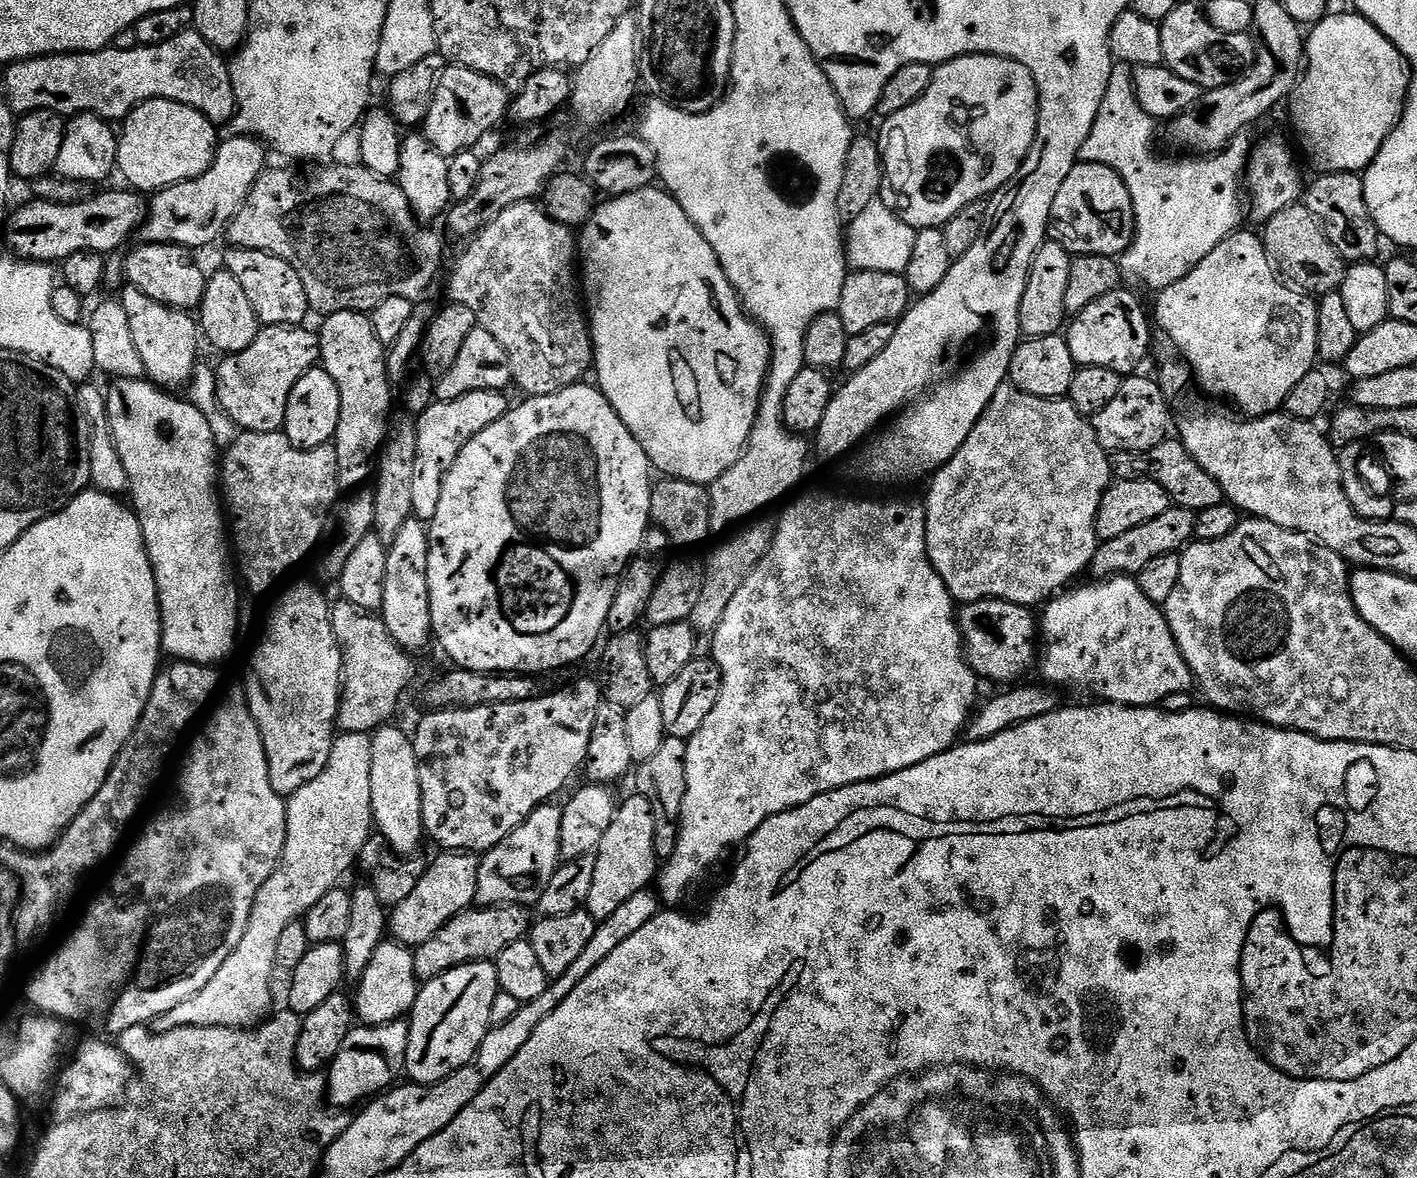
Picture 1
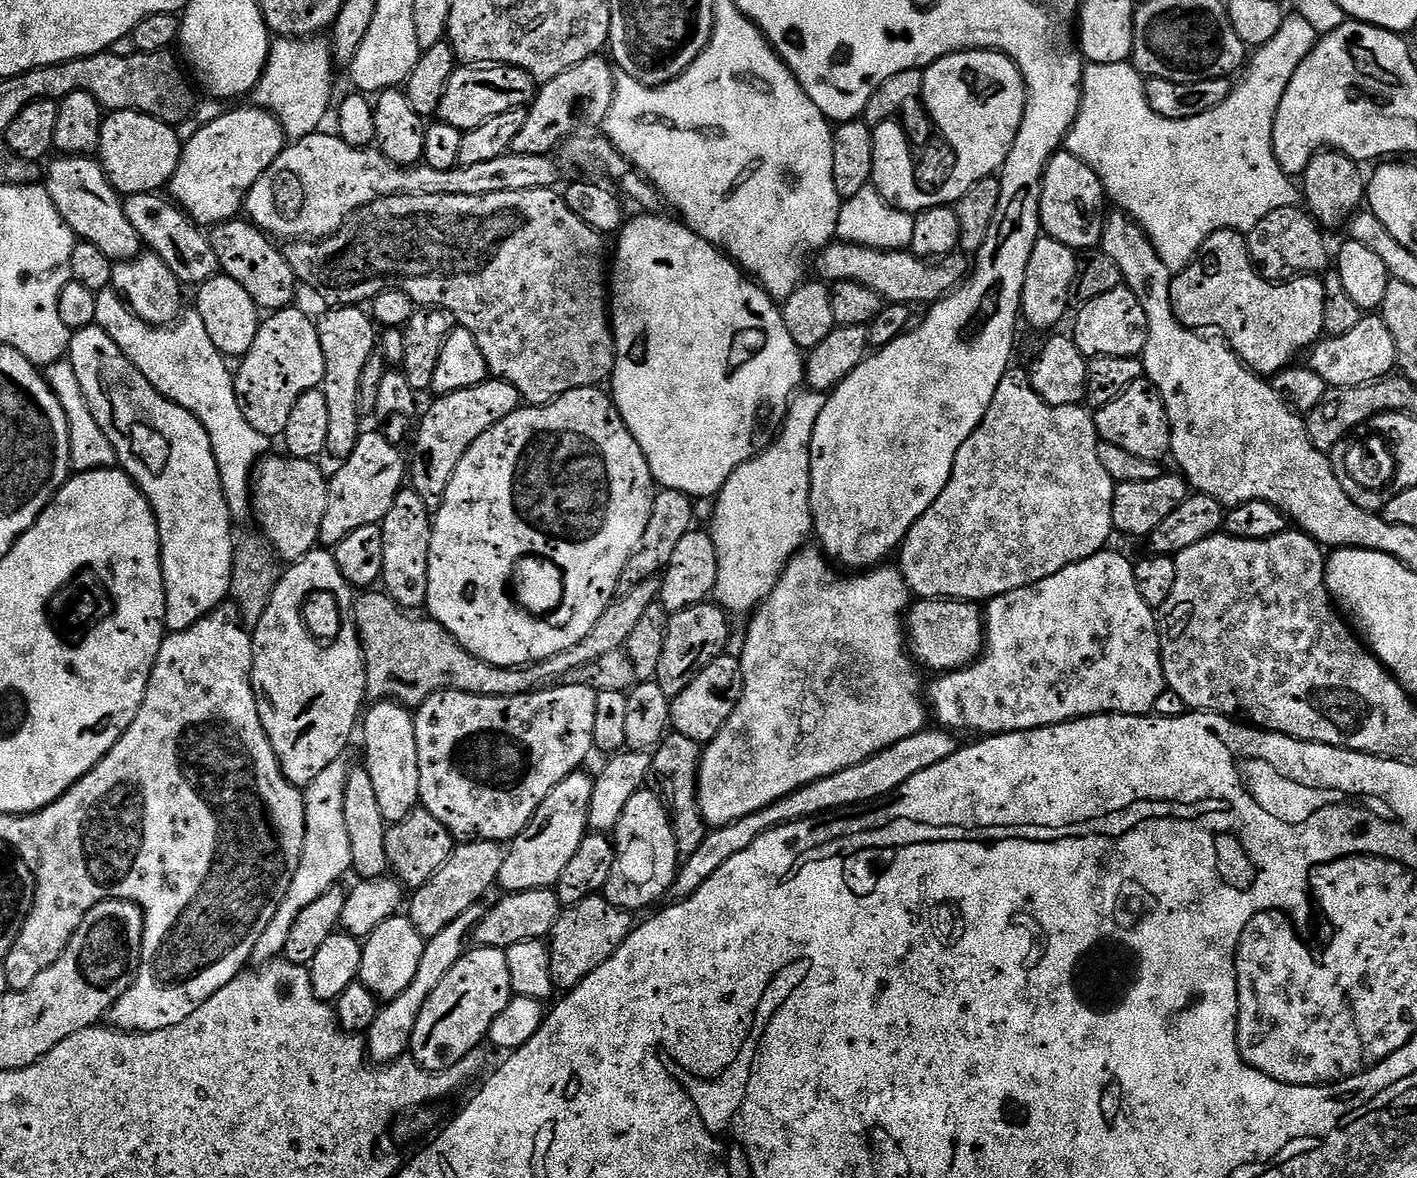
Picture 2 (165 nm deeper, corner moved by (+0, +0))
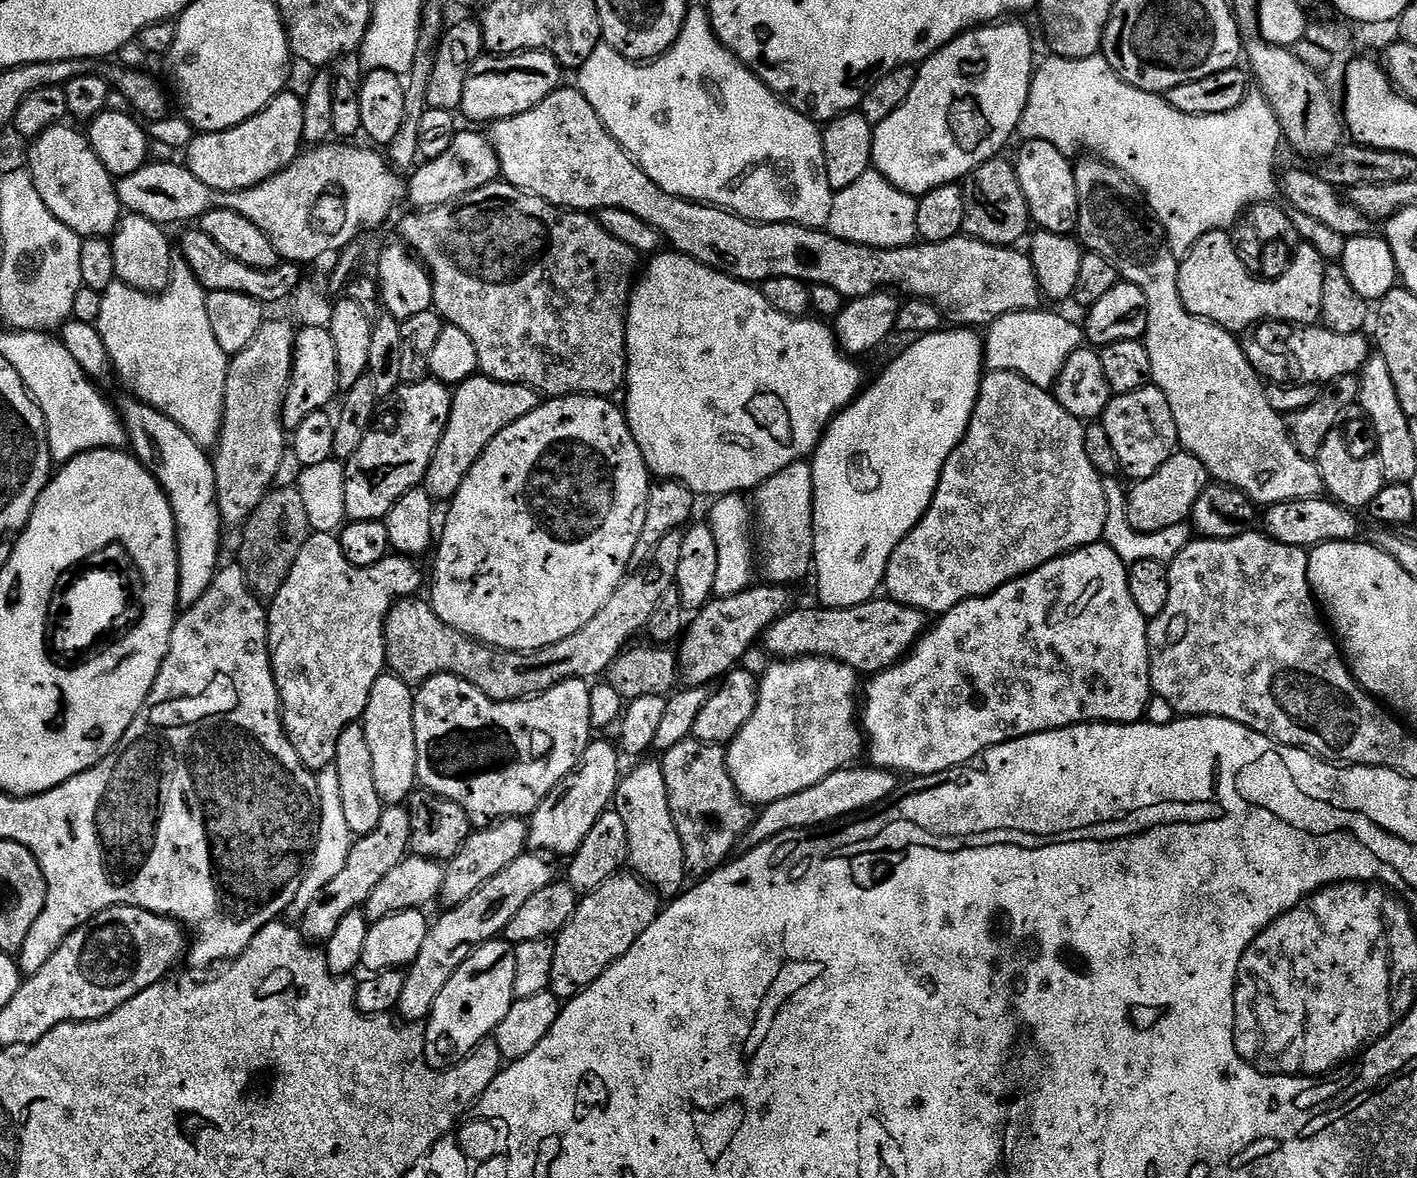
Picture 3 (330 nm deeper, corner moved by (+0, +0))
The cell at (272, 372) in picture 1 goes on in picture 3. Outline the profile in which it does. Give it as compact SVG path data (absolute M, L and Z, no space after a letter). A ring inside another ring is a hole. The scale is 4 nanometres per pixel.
M301 327L296 334L292 381L288 384L288 393L284 396L282 422L285 429L295 430L302 426L302 422L306 422L306 418L310 418L310 414L325 411L329 407L328 403L337 399L339 388L340 375L334 354L334 338L328 333L327 328Z

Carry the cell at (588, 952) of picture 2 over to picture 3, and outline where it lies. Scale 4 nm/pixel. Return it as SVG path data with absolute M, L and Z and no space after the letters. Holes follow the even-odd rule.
M625 870L606 878L598 890L587 893L577 903L570 922L561 932L556 933L552 949L554 966L550 970L550 991L561 1002L576 997L602 975L606 969L660 917L662 900L655 888L644 883L639 876ZM661 903L661 904L660 904Z

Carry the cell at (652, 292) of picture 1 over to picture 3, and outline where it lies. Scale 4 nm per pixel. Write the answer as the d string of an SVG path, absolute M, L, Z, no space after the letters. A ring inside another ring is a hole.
M660 250L651 257L652 260L648 265L643 265L642 271L639 273L638 279L633 283L632 295L628 298L628 321L626 322L626 346L628 347L628 375L626 377L626 389L628 392L628 401L626 403L626 415L628 417L628 425L634 434L634 442L638 442L638 450L642 450L642 458L646 462L649 473L653 477L663 478L665 480L677 480L680 484L692 492L696 493L697 497L712 496L711 498L719 498L722 496L730 496L733 494L748 494L759 488L762 482L766 482L774 474L778 474L778 470L786 470L786 466L790 466L796 460L803 460L811 457L817 446L820 444L820 439L824 437L824 431L828 429L828 423L844 409L847 404L852 403L857 396L860 395L865 387L866 379L860 373L859 363L853 362L842 351L839 344L836 342L835 331L831 327L828 328L823 319L820 318L797 318L795 316L787 316L786 314L778 314L778 310L774 310L774 306L770 306L770 302L766 302L763 291L759 287L744 283L743 280L735 280L726 274L722 274L718 270L714 270L710 266L706 266L702 262L698 262L689 256L683 256L682 253L675 250Z

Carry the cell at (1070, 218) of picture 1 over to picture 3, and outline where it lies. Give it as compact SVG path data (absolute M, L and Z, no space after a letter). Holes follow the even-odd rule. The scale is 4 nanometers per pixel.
M1024 140L1020 153L1014 156L1018 182L1026 194L1031 223L1039 231L1067 236L1076 232L1078 222L1078 186L1074 182L1073 161L1058 146L1041 140Z

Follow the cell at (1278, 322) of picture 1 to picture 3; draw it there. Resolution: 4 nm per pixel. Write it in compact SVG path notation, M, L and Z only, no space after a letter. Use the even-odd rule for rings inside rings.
M1227 231L1211 232L1202 238L1180 260L1180 273L1178 274L1178 294L1182 298L1182 306L1190 314L1194 314L1200 320L1208 320L1211 324L1217 324L1233 334L1247 333L1257 324L1265 322L1283 322L1288 326L1312 326L1320 319L1322 310L1322 278L1326 261L1318 250L1314 250L1312 244L1301 243L1295 249L1296 257L1292 265L1281 274L1277 280L1255 280L1251 276L1249 265L1245 264L1236 249L1235 239Z

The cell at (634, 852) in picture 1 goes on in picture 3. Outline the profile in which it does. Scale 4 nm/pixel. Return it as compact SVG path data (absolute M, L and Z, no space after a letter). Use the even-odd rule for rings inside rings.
M659 763L640 764L629 776L627 773L616 787L614 808L622 814L622 822L626 822L631 871L645 884L655 888L661 897L679 896L686 888L682 838L678 838L678 830L670 814L670 798L663 767Z

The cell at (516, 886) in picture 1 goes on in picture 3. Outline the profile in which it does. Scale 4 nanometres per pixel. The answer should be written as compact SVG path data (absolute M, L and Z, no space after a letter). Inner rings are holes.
M600 738L593 739L573 772L532 813L528 820L528 848L540 854L571 858L578 850L578 846L582 846L582 838L586 838L586 834L590 834L590 826L594 826L594 822L598 822L598 818L603 812L609 811L616 794L616 787L622 779L620 760L622 761L622 756L615 743L607 744Z

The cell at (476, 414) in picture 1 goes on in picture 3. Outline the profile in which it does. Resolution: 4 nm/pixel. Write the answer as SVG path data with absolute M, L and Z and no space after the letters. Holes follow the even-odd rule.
M483 374L474 375L466 382L455 385L452 392L450 418L446 422L446 430L438 442L438 450L434 450L434 454L430 458L430 466L426 470L422 485L432 495L433 501L450 502L454 498L454 494L458 494L458 486L462 486L462 482L466 482L466 474L470 474L474 462L478 462L478 458L484 453L486 446L490 442L494 442L494 438L498 438L498 434L502 434L502 430L506 430L506 426L518 422L518 418L526 418L526 414L530 414L540 403L542 403L541 393L535 392L533 388L527 388L525 384L498 382Z

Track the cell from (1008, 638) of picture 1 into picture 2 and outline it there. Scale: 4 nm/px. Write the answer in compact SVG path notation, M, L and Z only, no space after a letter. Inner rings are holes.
M917 599L906 613L906 647L921 669L929 668L932 674L947 674L966 668L979 660L986 639L986 616L981 605L966 600Z

